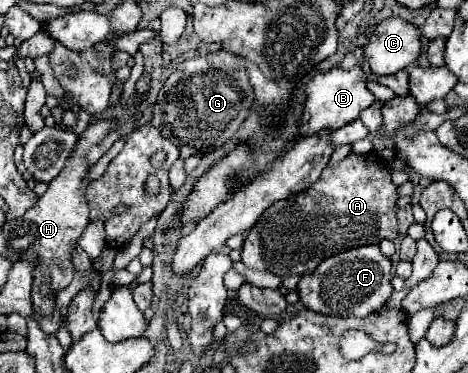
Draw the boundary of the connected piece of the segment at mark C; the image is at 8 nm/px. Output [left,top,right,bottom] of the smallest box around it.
[364,19,420,77]

